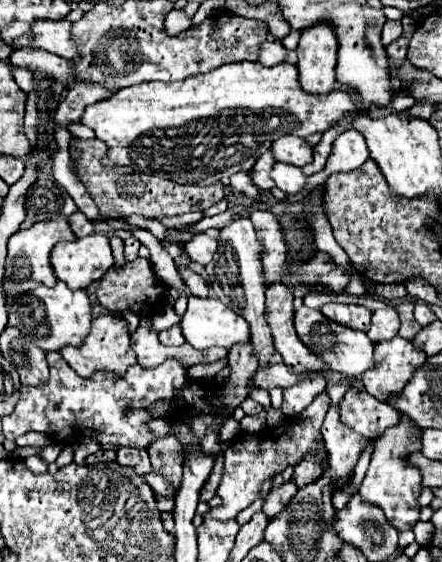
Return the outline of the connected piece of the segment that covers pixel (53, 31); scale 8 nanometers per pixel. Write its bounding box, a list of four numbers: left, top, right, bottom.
[31,19,79,59]

